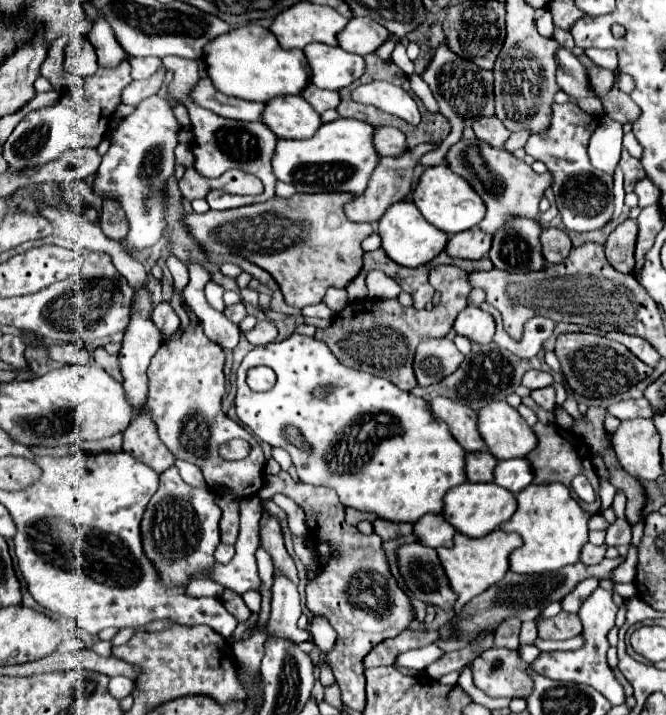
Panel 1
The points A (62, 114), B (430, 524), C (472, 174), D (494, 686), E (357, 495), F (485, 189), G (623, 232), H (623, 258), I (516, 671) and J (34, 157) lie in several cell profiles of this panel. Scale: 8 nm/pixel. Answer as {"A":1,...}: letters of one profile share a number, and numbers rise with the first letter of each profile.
{"A":1,"B":2,"C":3,"D":4,"E":5,"F":3,"G":6,"H":6,"I":4,"J":1}

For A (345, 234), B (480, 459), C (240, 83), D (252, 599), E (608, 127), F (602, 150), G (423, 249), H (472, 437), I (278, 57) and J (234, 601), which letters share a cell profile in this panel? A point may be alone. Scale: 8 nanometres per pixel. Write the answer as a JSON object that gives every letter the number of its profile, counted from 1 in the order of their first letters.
{"A":1,"B":2,"C":3,"D":4,"E":5,"F":5,"G":6,"H":7,"I":3,"J":8}

